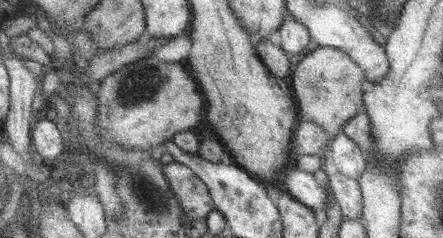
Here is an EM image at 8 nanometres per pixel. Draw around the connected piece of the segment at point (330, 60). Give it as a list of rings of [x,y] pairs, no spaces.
[[[318,48],[298,64],[290,84],[296,92],[304,118],[318,122],[326,132],[330,132],[330,138],[334,140],[338,132],[342,132],[342,128],[358,116],[366,94],[362,92],[364,80],[368,80],[366,70],[348,52],[338,48]]]

